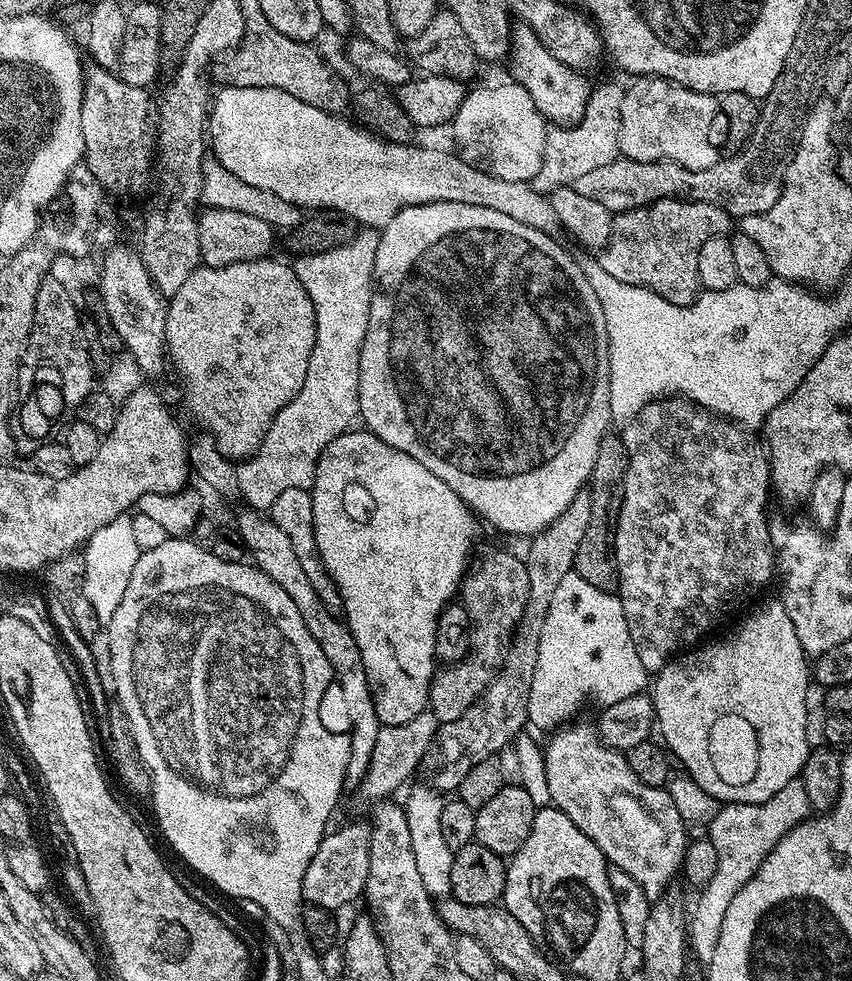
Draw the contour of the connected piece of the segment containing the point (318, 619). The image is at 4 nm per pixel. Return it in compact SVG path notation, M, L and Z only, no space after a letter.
M244 510L244 513L234 520L234 526L242 534L248 547L248 555L254 561L255 567L265 572L274 582L278 582L278 586L286 590L289 598L294 598L294 606L298 606L298 614L302 614L306 630L310 630L318 646L322 646L322 654L326 654L335 679L343 680L346 684L350 683L352 680L350 674L356 670L358 672L362 666L358 642L354 642L354 634L348 629L347 623L337 613L330 611L322 602L322 598L318 598L318 590L310 586L298 557L294 555L294 545L291 544L290 538L286 538L285 532L278 530L272 519L255 510Z

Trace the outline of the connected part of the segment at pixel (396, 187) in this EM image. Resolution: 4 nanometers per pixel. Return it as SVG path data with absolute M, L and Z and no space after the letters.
M224 86L219 91L211 101L207 126L211 151L212 148L216 151L213 152L214 158L226 166L230 174L242 178L242 182L258 186L260 190L270 190L278 194L278 198L286 198L286 202L299 204L301 209L340 212L355 220L357 225L382 230L403 208L434 202L462 202L498 210L498 214L507 214L509 218L514 218L514 222L540 228L546 233L557 227L551 199L529 182L507 181L492 176L459 155L451 156L436 148L419 148L416 142L395 144L383 140L367 127L344 120L348 118L343 115L318 110L318 106L310 106L310 102L302 102L302 98L294 98L294 94L286 94L277 88Z

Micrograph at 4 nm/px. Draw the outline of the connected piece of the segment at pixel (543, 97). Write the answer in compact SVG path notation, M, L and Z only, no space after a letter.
M520 26L512 33L510 61L512 60L511 79L529 92L530 98L544 116L545 120L556 126L577 124L592 97L593 85L588 84L589 77L582 72L568 68L546 50L546 46L527 26Z

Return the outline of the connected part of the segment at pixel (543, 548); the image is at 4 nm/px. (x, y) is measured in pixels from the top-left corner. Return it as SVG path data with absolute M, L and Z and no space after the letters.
M580 491L541 532L531 537L528 556L524 560L526 574L530 578L530 594L524 607L519 624L512 633L512 642L508 645L502 667L508 676L493 679L488 689L458 718L449 724L440 724L431 746L426 750L422 765L422 776L429 785L441 794L452 794L459 789L462 778L470 774L478 762L495 757L504 747L511 745L525 731L529 723L527 702L530 695L530 684L534 677L535 658L538 656L540 628L550 609L550 600L554 590L566 574L574 571L578 546L582 546L582 534L586 534L586 526L594 519L593 497L587 491Z

